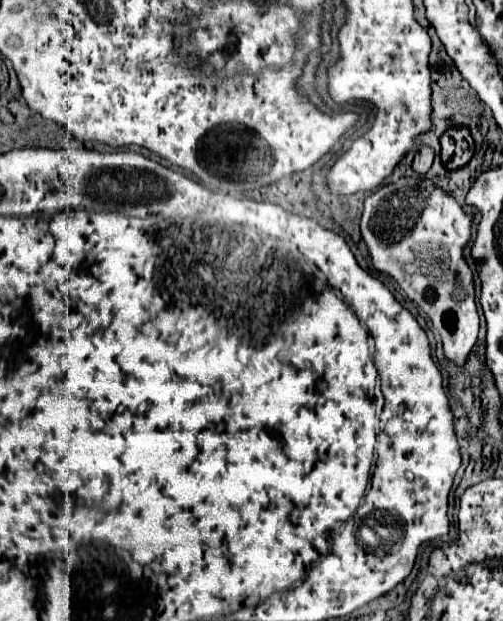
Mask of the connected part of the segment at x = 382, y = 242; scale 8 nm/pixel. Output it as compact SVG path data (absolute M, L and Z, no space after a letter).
M418 174L372 192L364 200L360 222L374 268L390 274L408 298L428 314L442 336L446 356L458 366L466 364L480 324L474 302L474 276L462 254L470 240L470 226L472 216L462 210L454 196Z

